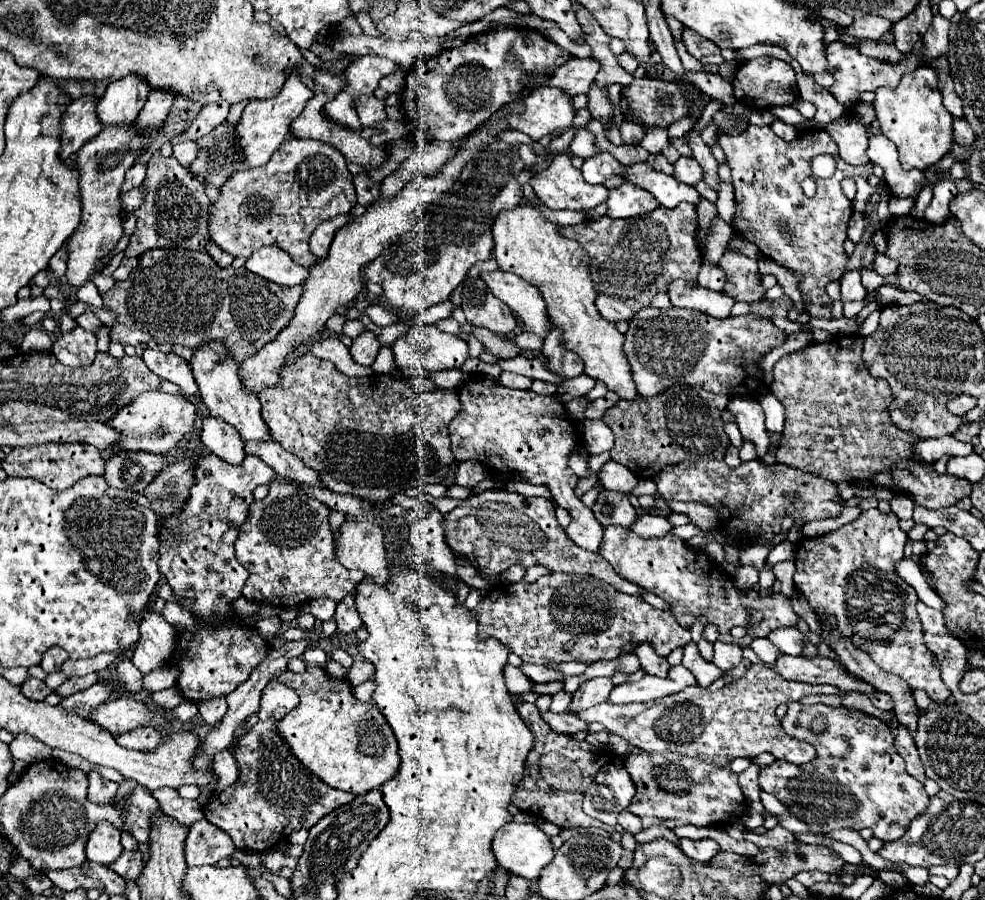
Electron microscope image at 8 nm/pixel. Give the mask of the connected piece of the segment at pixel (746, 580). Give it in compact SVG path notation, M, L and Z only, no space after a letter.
M742 565L742 567L738 569L738 573L734 575L734 585L736 585L736 589L738 589L740 593L750 591L756 583L758 583L758 571L756 571L754 567Z

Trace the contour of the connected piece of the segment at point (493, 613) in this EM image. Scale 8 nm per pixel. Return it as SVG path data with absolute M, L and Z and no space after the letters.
M548 573L534 583L522 579L494 587L480 601L478 623L482 639L494 637L524 663L542 665L548 661L592 663L616 659L626 641L634 645L648 641L662 657L690 643L690 631L684 629L672 613L658 611L640 597L620 593L592 575Z

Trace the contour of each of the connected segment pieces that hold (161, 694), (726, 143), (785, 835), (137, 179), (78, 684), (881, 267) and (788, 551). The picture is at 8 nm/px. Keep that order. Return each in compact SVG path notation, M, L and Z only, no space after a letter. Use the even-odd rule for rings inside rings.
M176 686L152 693L154 705L161 709L174 709L182 702L182 695Z
M750 125L750 129L740 133L740 135L722 133L720 135L720 147L728 159L728 167L732 169L734 193L736 193L736 201L738 201L736 203L736 215L734 215L734 227L740 231L740 235L744 239L754 243L766 257L770 257L770 259L774 259L774 261L790 267L790 269L800 271L802 273L800 291L802 291L802 295L808 295L808 303L804 305L806 313L810 313L810 317L830 319L832 299L826 295L824 287L830 281L836 281L844 275L848 259L850 259L848 253L844 251L844 239L846 239L848 219L852 215L852 201L848 199L848 203L846 203L846 195L840 189L840 181L846 177L856 177L856 175L868 179L872 175L874 163L854 167L854 165L842 161L838 157L836 143L830 139L830 135L824 129L816 129L816 131L808 129L802 133L810 133L810 135L798 135L798 139L788 143L788 141L776 137L768 125L764 125L764 127ZM818 153L830 153L836 159L836 173L830 179L818 179L816 181L816 195L806 197L800 183L812 175L810 161Z
M776 825L774 829L768 829L768 831L762 833L762 835L756 835L756 833L752 833L752 831L746 831L746 841L752 841L752 843L758 845L758 847L784 849L784 845L788 845L788 843L792 843L792 841L798 841L798 839L794 837L794 833L790 833L790 831L786 831L784 827Z
M134 163L134 165L126 171L126 181L124 181L124 185L122 185L122 193L140 187L142 181L144 181L144 175L146 175L146 165Z
M90 673L90 675L84 675L84 677L70 677L66 679L58 689L56 689L56 695L60 697L68 697L76 691L82 691L82 689L88 689L90 685L94 685L98 681L98 675L96 673Z
M876 259L874 261L874 271L878 275L894 275L898 263L894 259Z
M785 540L781 542L780 544L776 545L777 547L774 547L767 557L767 567L769 569L772 569L776 563L781 562L785 559L788 560L794 560L796 557L796 549L794 544L792 544L790 541Z

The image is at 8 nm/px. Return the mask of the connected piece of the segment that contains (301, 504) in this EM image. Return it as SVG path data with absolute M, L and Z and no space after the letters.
M270 481L268 497L250 505L236 541L236 557L250 571L242 595L264 605L292 609L320 597L330 597L338 603L348 593L354 593L366 575L348 571L336 561L328 515L330 509L324 503L304 495L294 485Z

